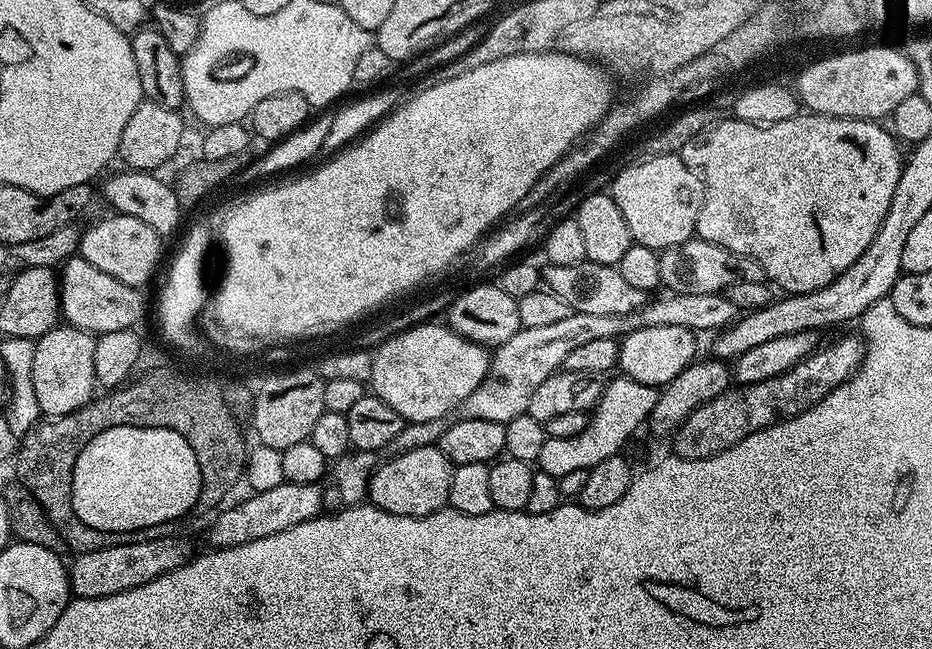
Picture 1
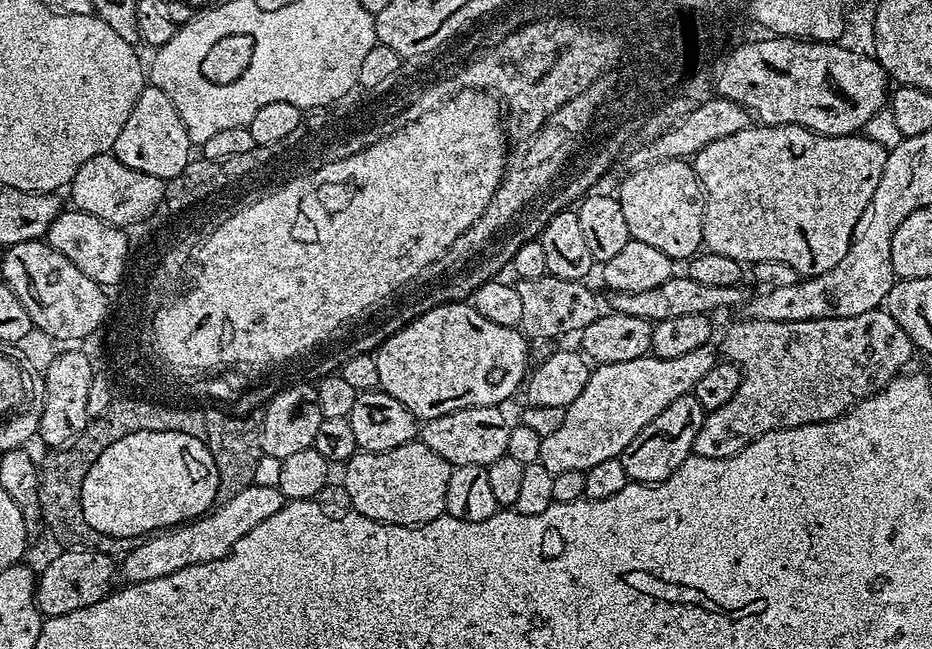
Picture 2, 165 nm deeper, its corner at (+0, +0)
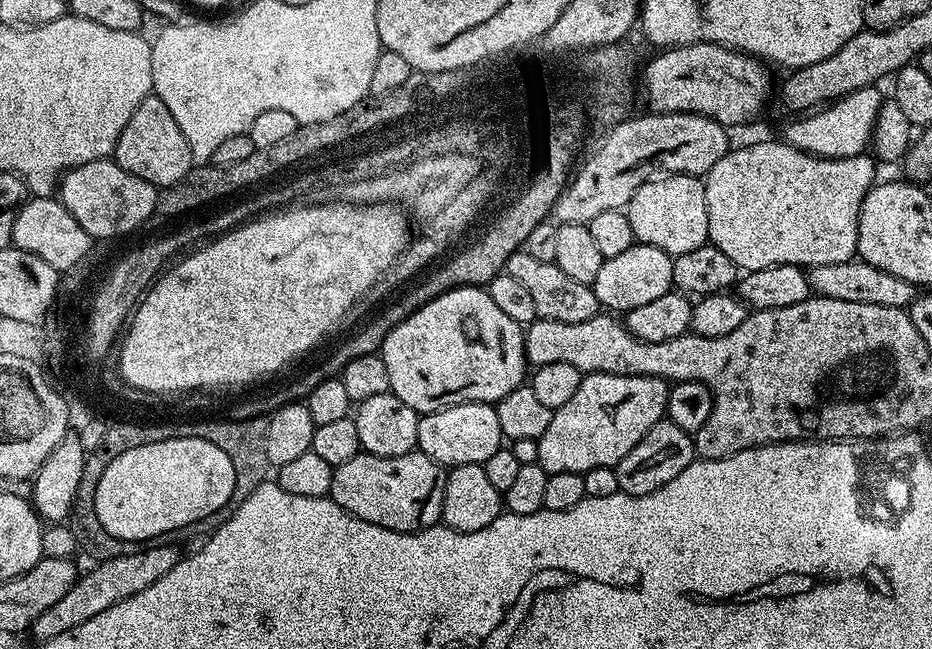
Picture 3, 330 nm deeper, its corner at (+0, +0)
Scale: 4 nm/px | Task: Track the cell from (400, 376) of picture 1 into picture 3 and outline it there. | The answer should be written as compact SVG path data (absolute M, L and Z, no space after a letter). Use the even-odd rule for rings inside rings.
M483 287L452 288L435 296L412 316L407 316L397 328L392 328L378 354L386 362L392 395L402 398L402 402L417 414L437 412L452 404L495 405L496 401L506 398L510 390L525 383L524 333L521 324L498 310L494 298L490 298Z

